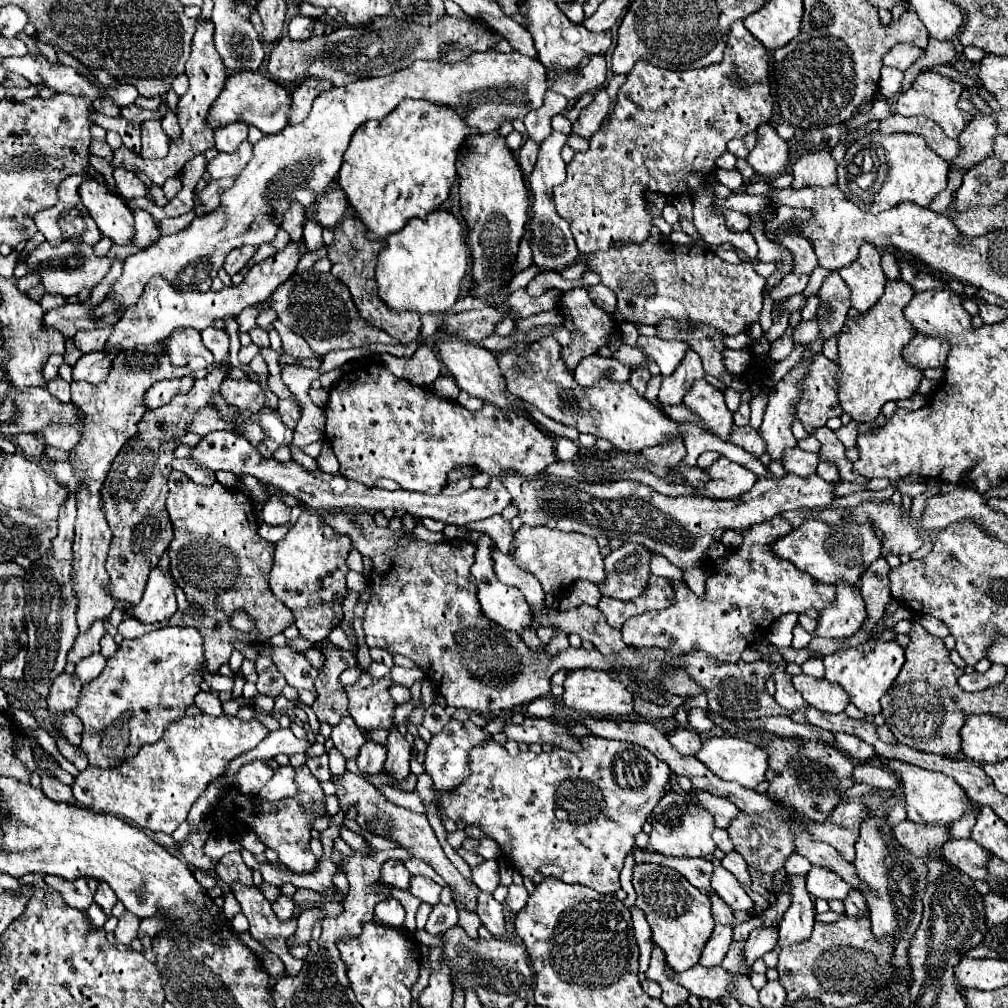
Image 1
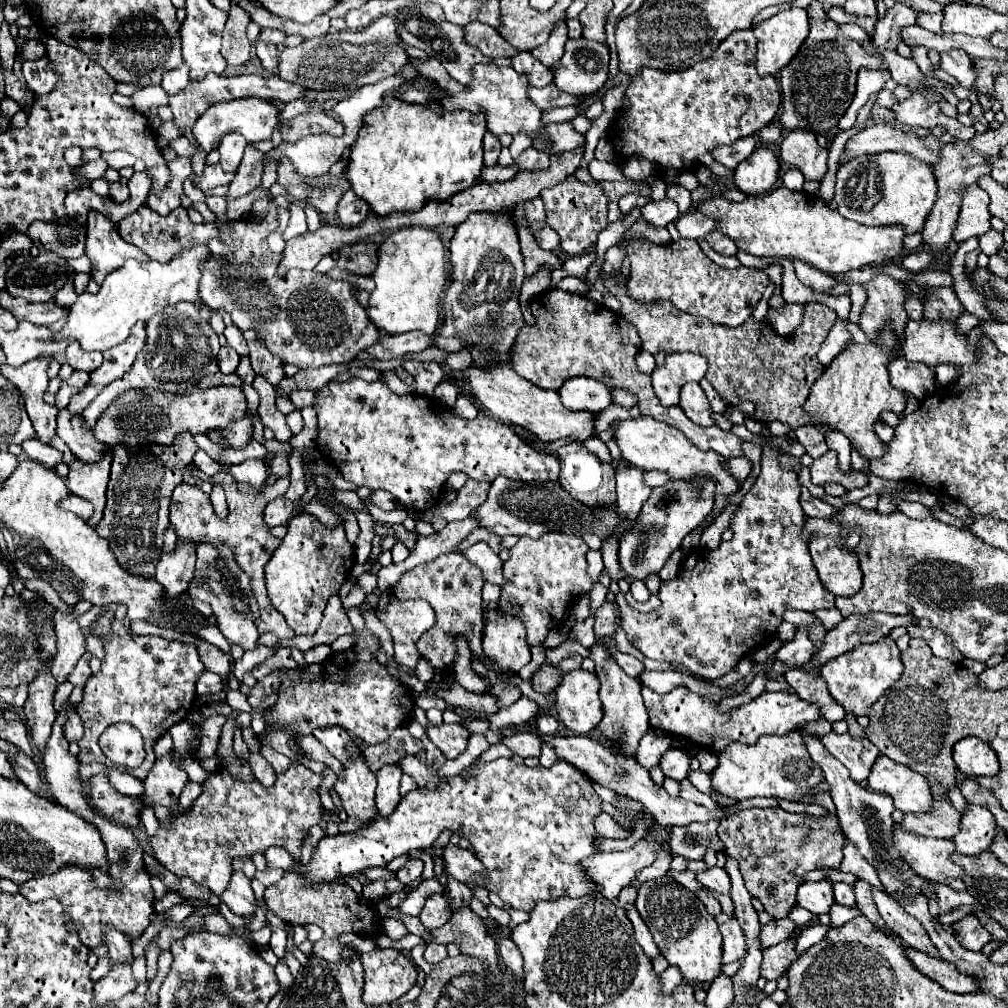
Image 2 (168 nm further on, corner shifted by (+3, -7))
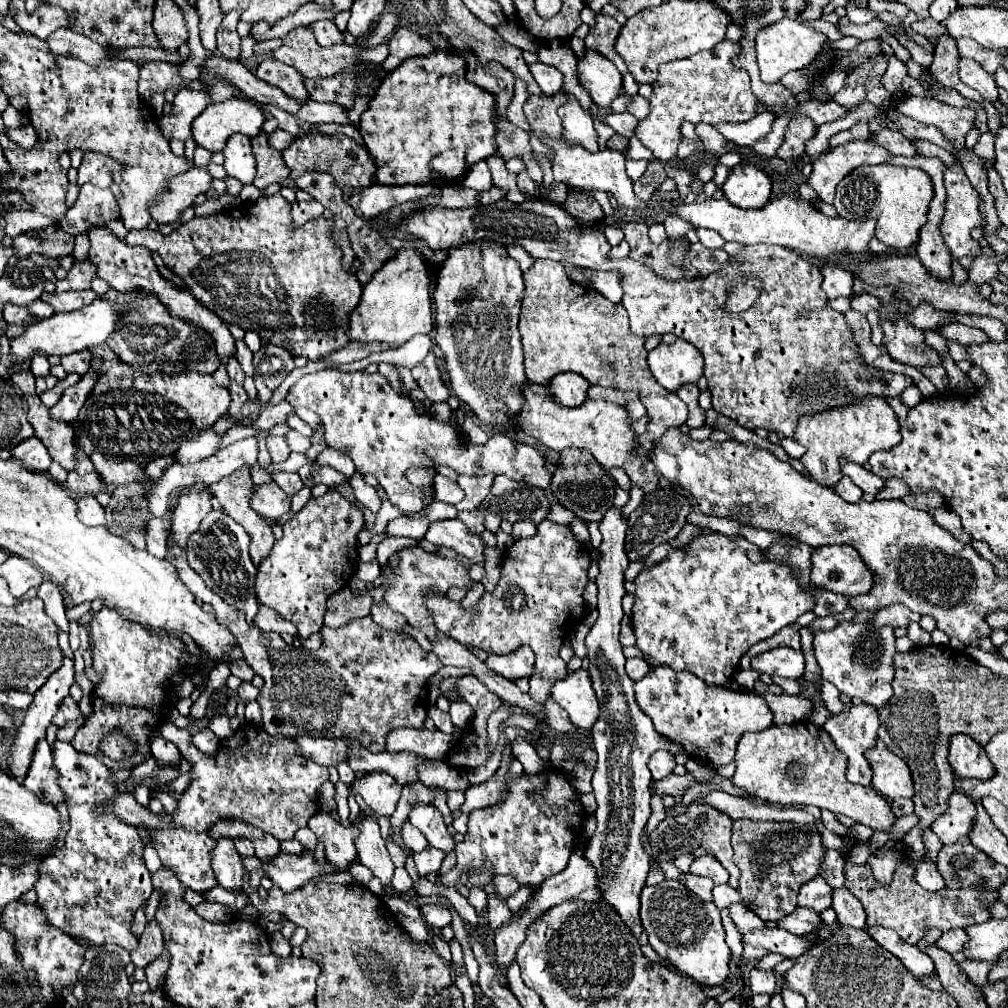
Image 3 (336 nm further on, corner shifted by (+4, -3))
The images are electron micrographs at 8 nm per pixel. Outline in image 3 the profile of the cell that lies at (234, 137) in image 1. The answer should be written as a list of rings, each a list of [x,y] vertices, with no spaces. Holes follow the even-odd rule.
[[[232,134],[226,142],[224,154],[224,170],[228,176],[234,176],[242,184],[252,184],[252,178],[256,174],[256,162],[250,148],[250,138],[242,134]]]

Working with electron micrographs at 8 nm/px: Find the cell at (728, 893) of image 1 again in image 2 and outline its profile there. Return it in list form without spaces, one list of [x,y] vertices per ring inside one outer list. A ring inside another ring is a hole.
[[[713,866],[713,868],[707,868],[703,872],[697,872],[697,882],[715,890],[715,892],[721,892],[721,894],[729,894],[729,888],[731,888],[731,880],[727,878],[727,872],[719,866]]]

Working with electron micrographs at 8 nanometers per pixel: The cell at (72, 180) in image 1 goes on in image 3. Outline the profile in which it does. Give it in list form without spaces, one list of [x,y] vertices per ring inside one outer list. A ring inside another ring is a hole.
[[[92,184],[80,186],[80,194],[74,206],[68,210],[66,218],[60,220],[60,226],[68,234],[86,234],[92,226],[104,226],[110,220],[118,220],[120,210],[114,194],[106,188],[100,190]]]

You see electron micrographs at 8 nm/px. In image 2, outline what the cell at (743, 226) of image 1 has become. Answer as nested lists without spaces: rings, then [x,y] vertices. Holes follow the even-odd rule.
[[[717,230],[709,232],[709,234],[705,236],[705,240],[707,240],[707,244],[709,244],[715,252],[719,252],[719,254],[723,254],[723,256],[735,256],[735,254],[737,254],[737,246],[735,246],[729,238],[723,238],[723,234],[719,234]]]

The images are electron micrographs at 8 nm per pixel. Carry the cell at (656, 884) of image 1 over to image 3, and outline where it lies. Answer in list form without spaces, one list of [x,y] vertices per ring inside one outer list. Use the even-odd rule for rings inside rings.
[[[664,880],[654,886],[644,886],[640,902],[642,926],[648,934],[650,946],[662,958],[700,986],[718,986],[726,980],[730,948],[724,942],[724,928],[716,904],[694,896],[694,892],[686,890],[686,886],[678,880]]]

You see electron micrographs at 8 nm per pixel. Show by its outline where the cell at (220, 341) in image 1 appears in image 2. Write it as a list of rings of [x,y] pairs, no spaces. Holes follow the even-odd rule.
[[[223,346],[217,358],[219,358],[219,370],[221,370],[223,374],[233,374],[233,372],[235,372],[235,368],[237,368],[237,364],[239,364],[239,354],[237,354],[233,348]]]

